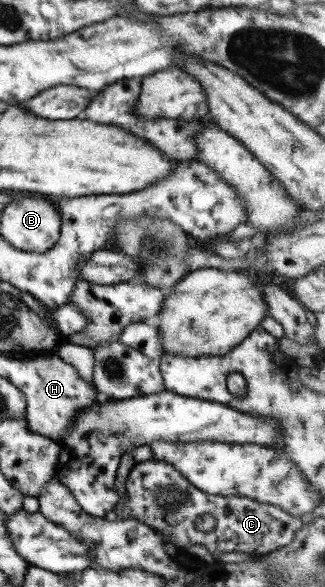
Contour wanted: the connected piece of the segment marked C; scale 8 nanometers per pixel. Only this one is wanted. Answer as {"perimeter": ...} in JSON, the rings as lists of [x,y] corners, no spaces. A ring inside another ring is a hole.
{"perimeter":[[[155,459],[136,463],[129,476],[127,476],[127,498],[125,502],[118,502],[113,508],[113,514],[120,516],[130,516],[135,520],[143,522],[151,529],[157,530],[158,533],[168,534],[171,543],[182,550],[191,549],[191,547],[203,546],[210,552],[239,552],[255,554],[255,556],[266,556],[268,553],[273,553],[279,548],[288,546],[297,530],[300,530],[305,525],[305,520],[299,517],[291,516],[285,513],[279,506],[263,504],[249,497],[214,495],[203,492],[195,488],[185,478],[174,465],[170,465],[165,461],[156,461]],[[204,515],[213,516],[216,521],[215,529],[210,532],[199,531],[196,527],[196,521]]]}

